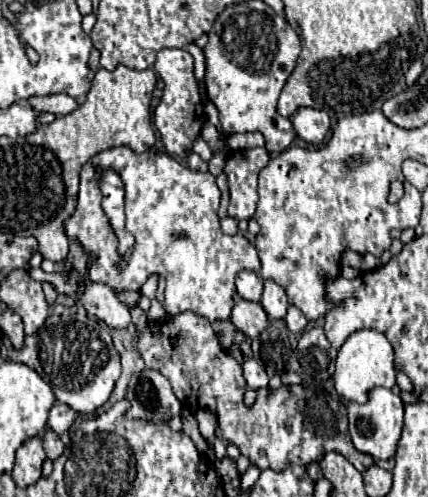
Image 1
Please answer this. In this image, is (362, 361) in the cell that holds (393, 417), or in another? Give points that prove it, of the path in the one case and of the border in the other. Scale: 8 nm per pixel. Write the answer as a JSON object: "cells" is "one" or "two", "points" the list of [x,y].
{"cells":"two","points":[[345,402],[351,401],[364,404],[367,402],[368,395],[372,389],[376,387],[391,389]]}

